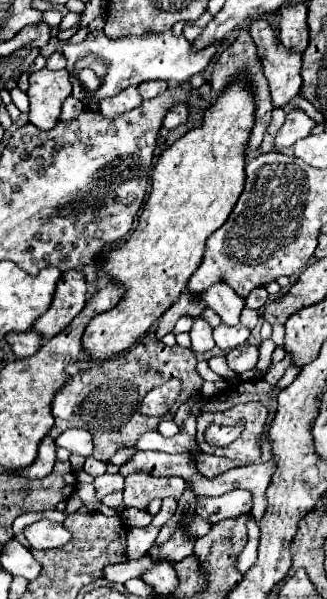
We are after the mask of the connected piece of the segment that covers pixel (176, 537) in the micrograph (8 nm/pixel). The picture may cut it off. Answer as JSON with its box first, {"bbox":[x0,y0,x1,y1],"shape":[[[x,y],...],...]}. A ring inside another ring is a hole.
{"bbox":[151,531,193,561],"shape":[[[175,531],[173,537],[163,543],[161,547],[151,547],[151,555],[155,553],[157,557],[161,559],[171,559],[171,561],[181,561],[185,559],[187,555],[193,555],[193,537],[189,537],[185,531]]]}

